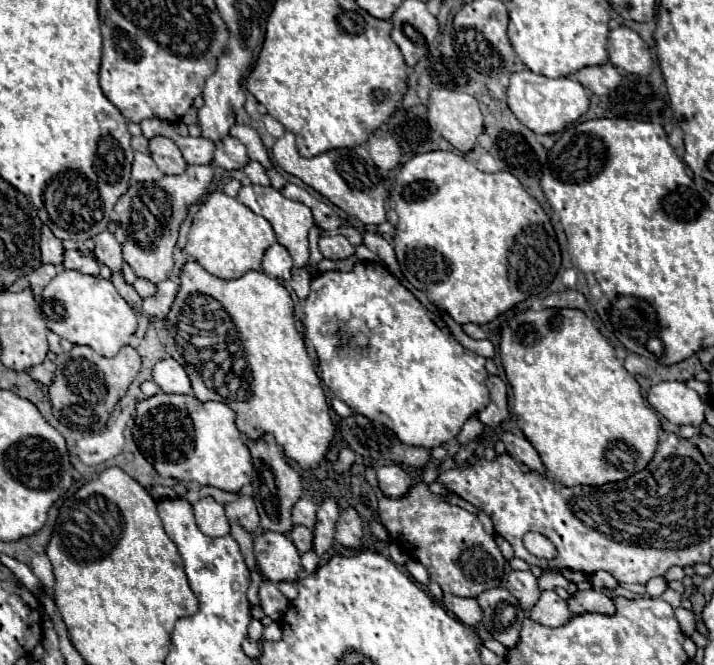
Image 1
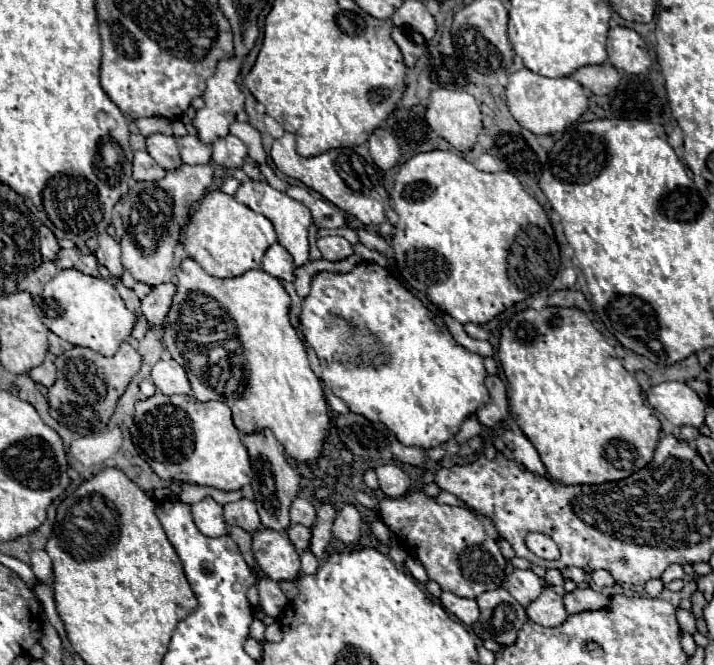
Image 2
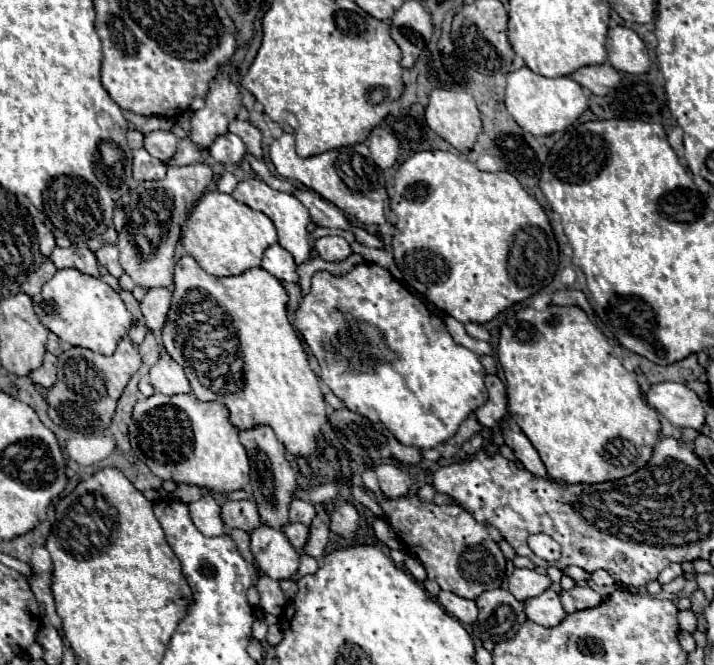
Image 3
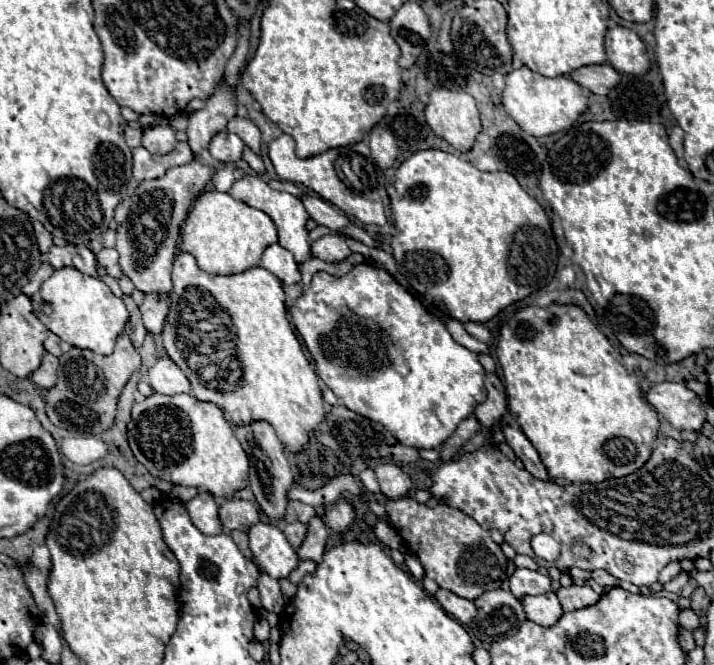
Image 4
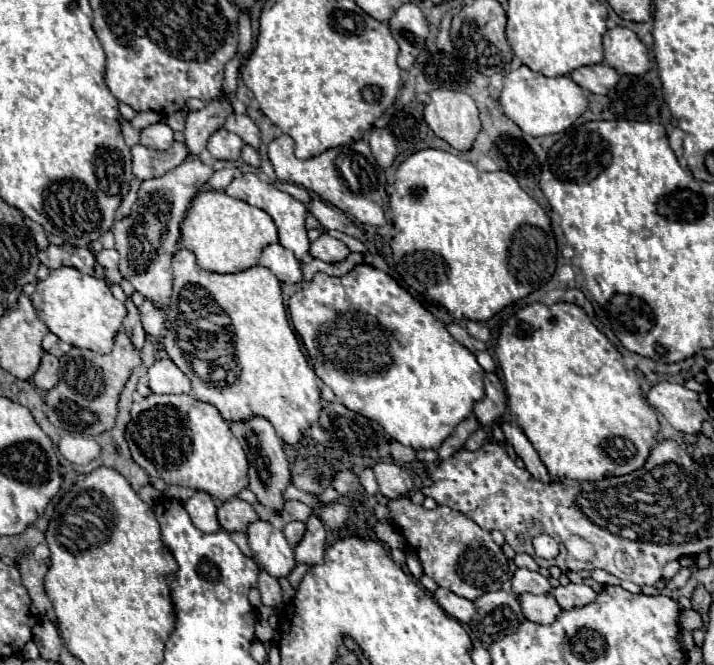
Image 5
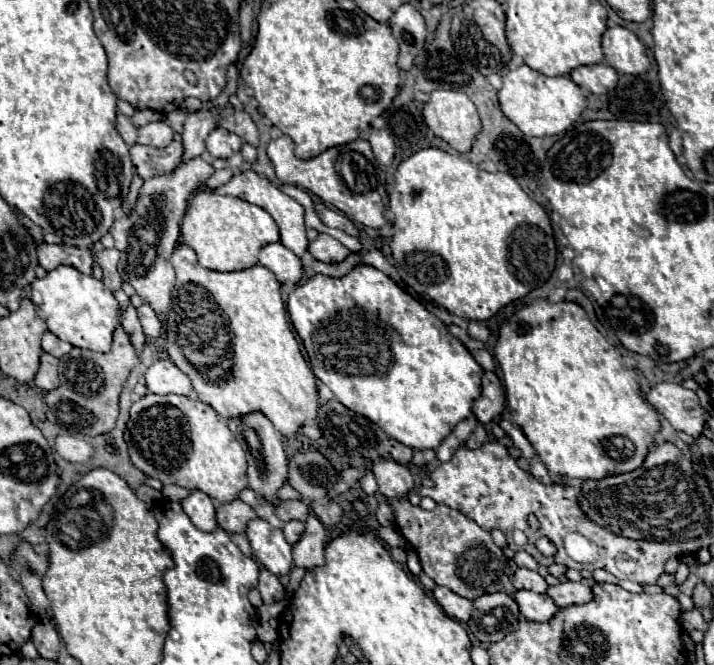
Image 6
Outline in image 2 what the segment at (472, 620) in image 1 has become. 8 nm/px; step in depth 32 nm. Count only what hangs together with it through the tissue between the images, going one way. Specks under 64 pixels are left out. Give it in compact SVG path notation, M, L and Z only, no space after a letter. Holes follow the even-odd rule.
M442 592L440 602L450 614L454 614L460 622L464 622L468 626L480 618L480 608L478 608L476 600L472 600L472 598L460 598L452 592Z

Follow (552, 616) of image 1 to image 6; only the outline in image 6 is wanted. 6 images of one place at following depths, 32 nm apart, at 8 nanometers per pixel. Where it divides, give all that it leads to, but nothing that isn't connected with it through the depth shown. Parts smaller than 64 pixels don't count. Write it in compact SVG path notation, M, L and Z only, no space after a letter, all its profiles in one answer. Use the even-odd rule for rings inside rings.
M520 590L520 592L514 592L514 600L518 602L522 616L532 622L550 622L552 616L558 612L558 606L546 594Z

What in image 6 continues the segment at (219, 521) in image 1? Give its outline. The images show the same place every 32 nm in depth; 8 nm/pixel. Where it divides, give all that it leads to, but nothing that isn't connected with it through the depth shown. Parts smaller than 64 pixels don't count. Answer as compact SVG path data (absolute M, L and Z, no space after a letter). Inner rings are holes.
M194 490L186 500L182 500L182 508L190 516L192 524L202 532L214 532L218 528L216 506L208 494Z

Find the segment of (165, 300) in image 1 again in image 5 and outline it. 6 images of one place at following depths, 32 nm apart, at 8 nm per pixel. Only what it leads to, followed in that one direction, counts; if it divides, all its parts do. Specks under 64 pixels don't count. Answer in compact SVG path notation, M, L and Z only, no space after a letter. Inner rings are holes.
M144 300L144 304L138 308L140 310L140 318L144 324L146 334L158 338L164 332L164 318L166 318L166 308L156 306L152 300Z

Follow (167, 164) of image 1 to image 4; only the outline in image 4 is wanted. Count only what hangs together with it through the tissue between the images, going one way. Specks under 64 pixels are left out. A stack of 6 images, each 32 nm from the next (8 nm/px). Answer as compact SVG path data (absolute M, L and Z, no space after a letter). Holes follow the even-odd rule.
M158 126L158 128L146 130L144 132L144 138L142 138L142 146L148 152L156 154L156 156L164 156L164 154L172 152L174 146L176 146L174 130L172 128L166 128L166 126Z

